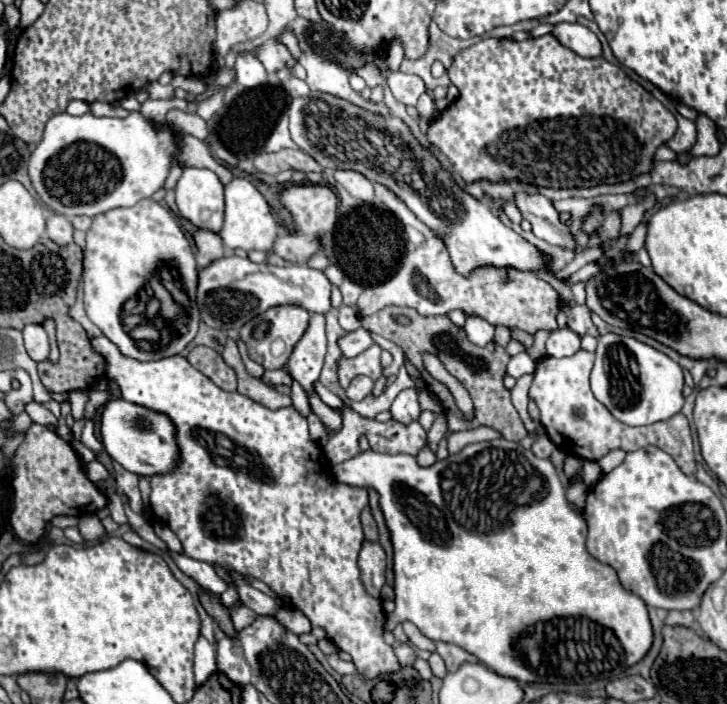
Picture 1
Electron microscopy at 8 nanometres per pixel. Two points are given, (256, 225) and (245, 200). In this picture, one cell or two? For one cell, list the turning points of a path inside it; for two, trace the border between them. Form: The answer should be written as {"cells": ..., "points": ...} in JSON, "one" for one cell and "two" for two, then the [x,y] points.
{"cells":"one","points":[[251,213]]}

